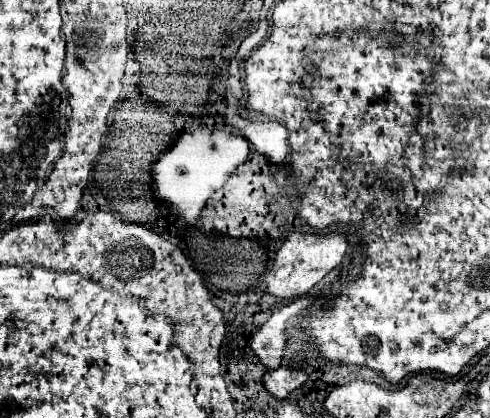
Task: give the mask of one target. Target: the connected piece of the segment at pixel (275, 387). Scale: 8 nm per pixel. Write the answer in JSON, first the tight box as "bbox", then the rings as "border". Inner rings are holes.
{"bbox":[264,367,308,399],"border":[[[278,367],[272,369],[264,375],[264,387],[268,393],[272,393],[278,399],[284,399],[290,391],[300,387],[308,375],[302,369],[288,369],[288,367]]]}

